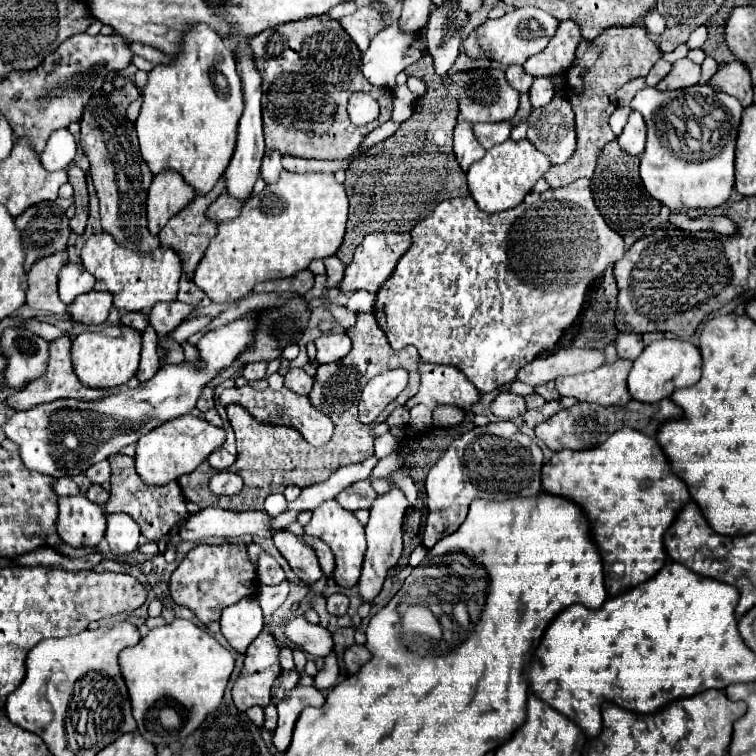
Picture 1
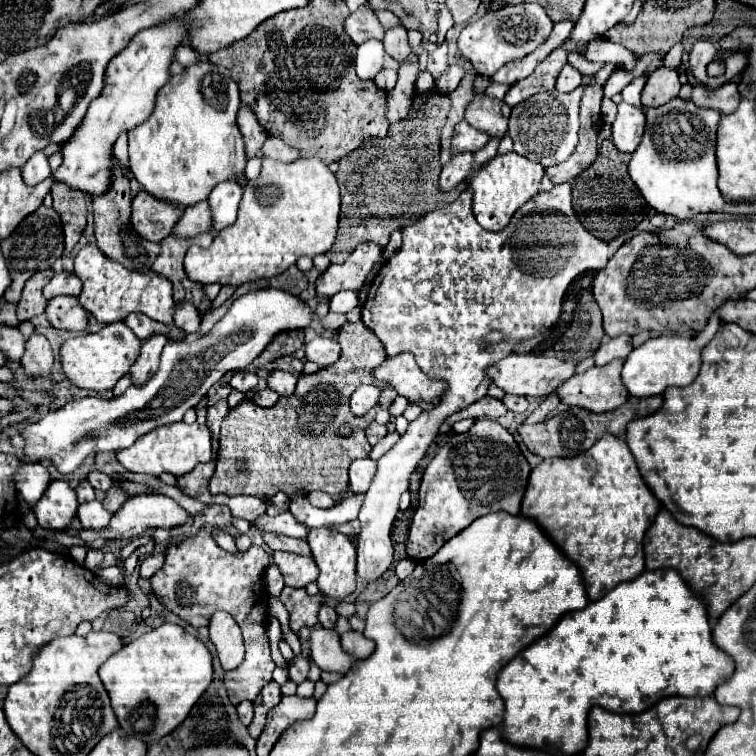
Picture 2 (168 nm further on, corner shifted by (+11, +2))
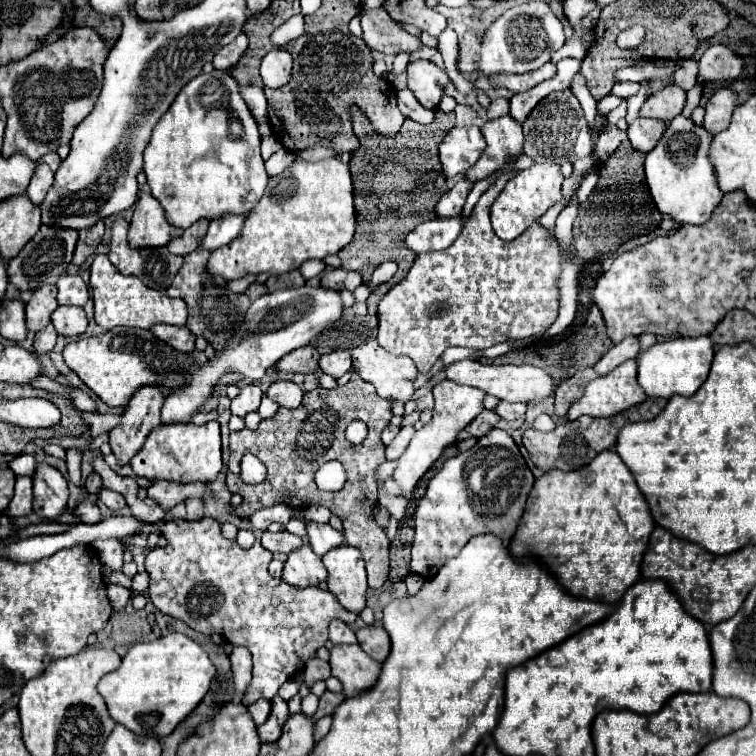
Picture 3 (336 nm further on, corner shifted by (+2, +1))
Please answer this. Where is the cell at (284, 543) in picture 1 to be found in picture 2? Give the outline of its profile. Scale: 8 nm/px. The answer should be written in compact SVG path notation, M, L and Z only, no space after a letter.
M275 552L273 562L279 566L285 584L291 588L305 588L319 576L319 568L313 558L301 558L289 552Z

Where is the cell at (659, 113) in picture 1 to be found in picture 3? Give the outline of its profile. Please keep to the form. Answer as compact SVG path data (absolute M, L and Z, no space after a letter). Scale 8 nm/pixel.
M674 117L662 139L658 141L658 145L646 155L646 161L644 161L644 169L646 169L646 181L648 181L648 187L650 187L650 193L652 193L652 199L658 207L660 213L666 213L670 215L672 219L676 219L678 223L690 223L690 225L702 225L710 219L714 207L722 201L722 191L718 187L718 177L716 177L716 169L712 167L710 163L710 145L712 145L712 133L706 133L706 129L702 125L694 125L690 117Z

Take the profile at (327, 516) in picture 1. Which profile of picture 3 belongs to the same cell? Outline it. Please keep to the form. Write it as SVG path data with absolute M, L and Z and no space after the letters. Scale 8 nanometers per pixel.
M338 545L322 555L328 569L328 591L338 597L342 607L360 613L366 607L366 569L362 553L350 545Z

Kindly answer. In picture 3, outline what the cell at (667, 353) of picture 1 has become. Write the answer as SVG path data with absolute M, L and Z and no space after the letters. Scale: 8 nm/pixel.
M676 337L670 341L660 341L650 349L642 351L638 359L638 383L648 397L672 397L684 395L690 397L706 381L710 363L714 357L714 343L710 337Z

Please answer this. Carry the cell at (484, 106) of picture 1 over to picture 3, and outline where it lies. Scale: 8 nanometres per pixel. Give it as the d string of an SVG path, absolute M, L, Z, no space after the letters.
M502 115L498 119L488 119L482 125L482 135L488 143L482 157L476 161L472 169L468 169L466 177L470 181L484 179L492 175L496 169L500 169L504 163L512 161L516 155L522 153L522 125L512 119L510 115Z

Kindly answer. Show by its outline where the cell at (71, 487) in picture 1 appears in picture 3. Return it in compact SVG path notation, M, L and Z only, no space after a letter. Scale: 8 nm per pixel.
M22 453L22 455L18 455L14 461L10 461L8 465L10 465L10 469L12 469L16 475L32 477L34 471L36 471L38 461L34 459L34 455L26 455L26 453Z

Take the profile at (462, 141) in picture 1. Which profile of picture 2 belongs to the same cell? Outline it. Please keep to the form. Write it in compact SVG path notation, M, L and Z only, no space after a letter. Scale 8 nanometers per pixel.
M469 152L453 156L447 162L447 166L441 170L441 178L439 178L441 192L455 190L455 186L465 180L465 176L467 176L467 172L471 168L471 162L473 162L473 154L469 154Z

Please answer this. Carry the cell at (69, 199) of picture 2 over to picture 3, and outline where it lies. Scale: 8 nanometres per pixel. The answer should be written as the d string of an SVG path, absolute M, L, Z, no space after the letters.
M98 221L98 223L94 223L94 227L90 227L90 229L80 229L78 235L80 235L80 237L78 237L76 251L74 251L74 259L72 259L74 265L82 265L82 263L94 253L96 245L100 243L100 239L102 239L102 235L104 235L104 223Z

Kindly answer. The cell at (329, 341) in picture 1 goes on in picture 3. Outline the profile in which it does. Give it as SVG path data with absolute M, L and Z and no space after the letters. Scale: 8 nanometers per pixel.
M332 351L328 355L322 355L320 357L320 369L328 375L332 375L334 379L342 377L344 373L352 371L352 359L350 359L350 353L346 351Z

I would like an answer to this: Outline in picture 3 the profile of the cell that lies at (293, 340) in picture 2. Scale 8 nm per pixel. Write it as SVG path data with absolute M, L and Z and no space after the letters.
M304 345L300 349L290 351L286 357L282 357L276 363L276 371L292 371L292 373L312 373L318 369L318 359L320 353L316 351L314 345Z

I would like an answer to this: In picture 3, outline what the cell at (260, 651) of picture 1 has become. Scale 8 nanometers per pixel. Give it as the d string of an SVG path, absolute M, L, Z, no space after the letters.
M172 519L164 523L162 533L168 539L166 547L154 547L146 557L146 571L150 573L148 595L152 603L166 615L172 615L184 621L188 627L212 635L220 633L232 645L244 645L250 649L254 657L252 681L242 697L242 703L248 707L258 699L272 699L280 685L286 679L292 679L296 673L304 669L304 663L314 657L316 649L328 641L328 623L332 619L342 619L352 625L358 617L348 609L342 609L340 601L320 587L294 589L282 579L276 579L268 573L268 565L272 561L272 553L256 541L250 549L242 549L236 541L228 541L220 533L220 523L216 519L198 519L198 521L182 521Z

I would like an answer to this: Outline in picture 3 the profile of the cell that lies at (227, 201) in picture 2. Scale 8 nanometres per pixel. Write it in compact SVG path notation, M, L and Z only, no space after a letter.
M226 215L226 217L218 217L214 221L210 221L208 233L202 241L202 247L214 251L222 245L228 245L230 241L234 241L244 225L244 215Z

